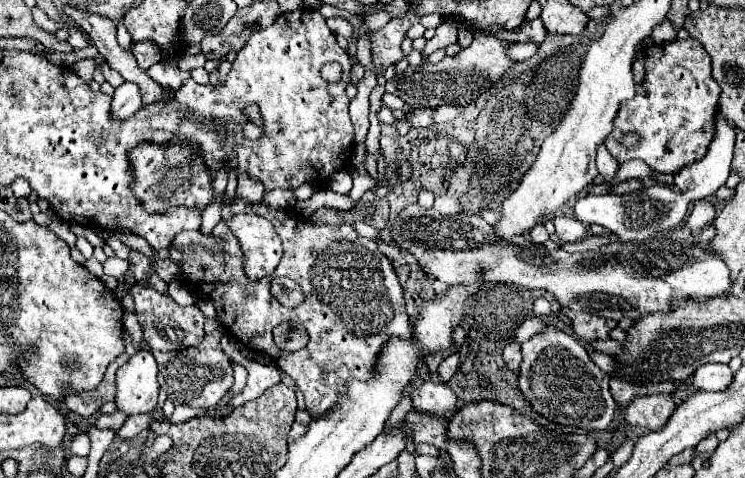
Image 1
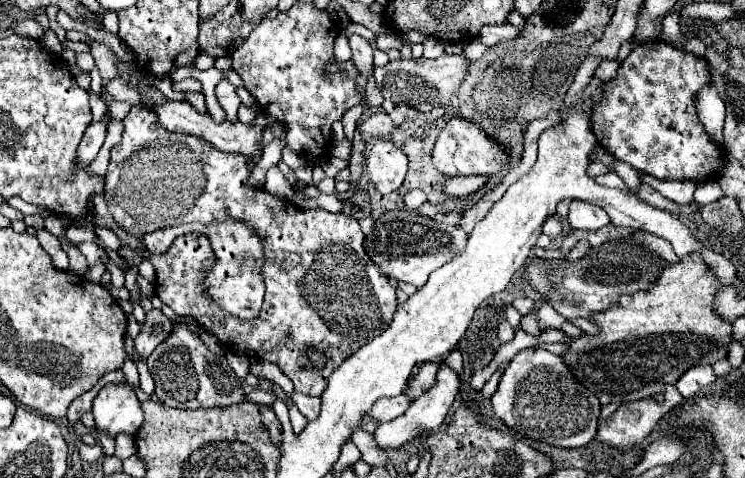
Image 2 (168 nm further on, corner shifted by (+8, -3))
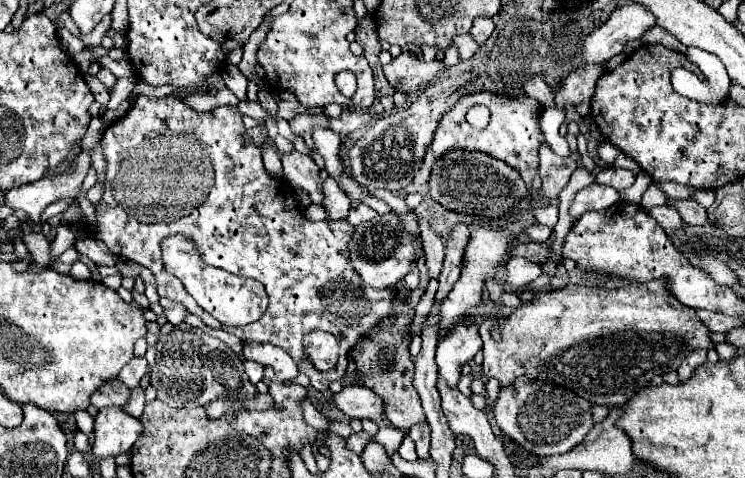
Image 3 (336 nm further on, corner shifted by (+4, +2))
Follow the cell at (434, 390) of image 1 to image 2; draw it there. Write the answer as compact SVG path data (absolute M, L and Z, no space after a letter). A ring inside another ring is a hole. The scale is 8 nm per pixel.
M403 393L397 397L383 397L367 411L367 417L377 423L385 423L385 421L391 421L391 419L403 415L407 411L407 407L409 407L409 399L405 399Z

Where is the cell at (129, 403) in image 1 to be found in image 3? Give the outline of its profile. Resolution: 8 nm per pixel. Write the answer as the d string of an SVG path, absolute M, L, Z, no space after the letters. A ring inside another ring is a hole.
M121 406L101 408L95 416L95 432L91 444L93 454L97 458L107 458L129 452L141 430L141 420L127 414Z

